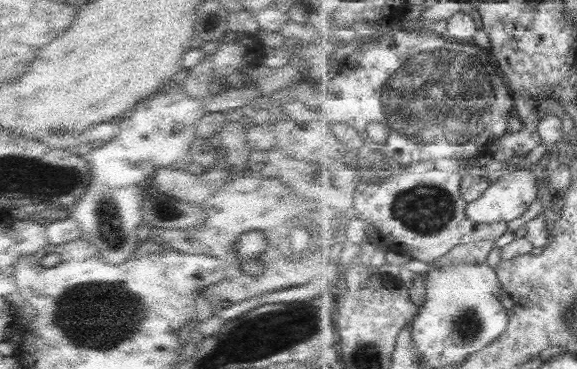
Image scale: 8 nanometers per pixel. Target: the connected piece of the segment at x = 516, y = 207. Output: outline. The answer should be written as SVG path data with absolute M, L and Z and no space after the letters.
M531 167L517 171L512 169L504 171L503 175L491 184L479 199L468 204L467 215L469 220L483 225L501 221L511 222L511 220L523 216L523 212L527 212L527 208L537 200L539 188L539 180L531 172Z

